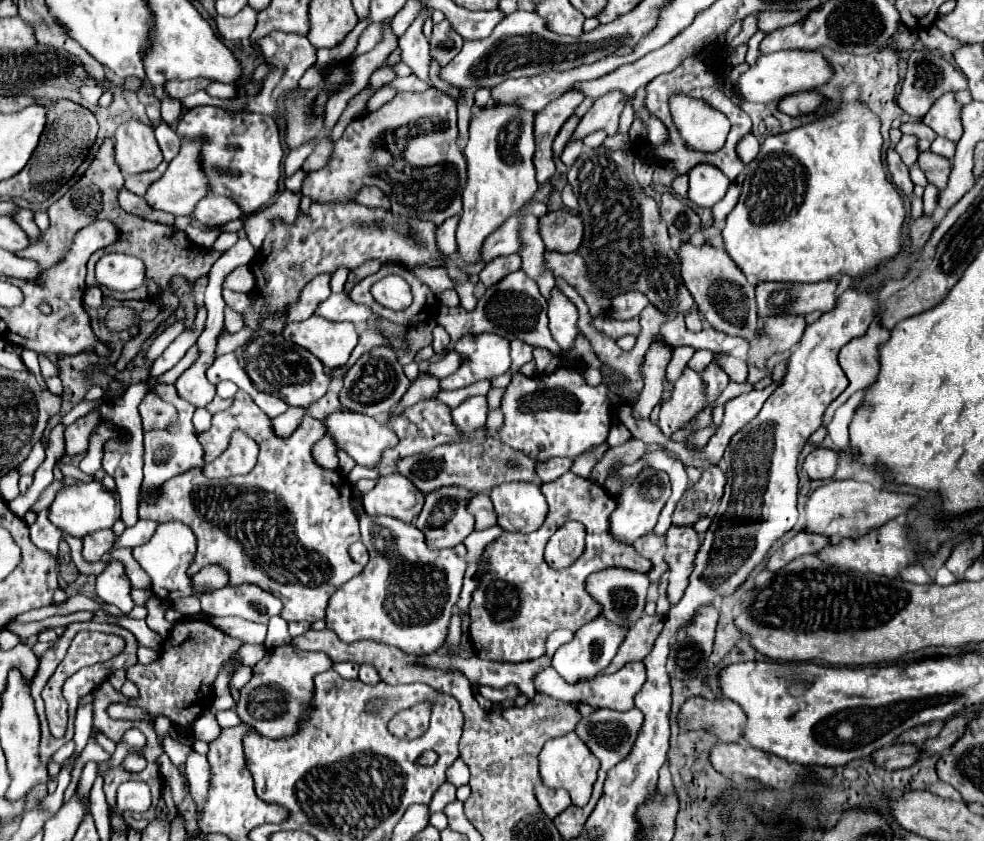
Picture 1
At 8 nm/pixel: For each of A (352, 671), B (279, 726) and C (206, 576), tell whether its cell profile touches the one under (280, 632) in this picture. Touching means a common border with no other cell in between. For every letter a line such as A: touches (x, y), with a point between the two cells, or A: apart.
A: apart
B: touches (279, 645)
C: apart

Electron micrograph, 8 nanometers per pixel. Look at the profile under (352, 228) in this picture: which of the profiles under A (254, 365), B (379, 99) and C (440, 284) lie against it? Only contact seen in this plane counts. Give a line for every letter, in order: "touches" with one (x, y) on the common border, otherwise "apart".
A: touches (270, 331)
B: apart
C: touches (427, 266)

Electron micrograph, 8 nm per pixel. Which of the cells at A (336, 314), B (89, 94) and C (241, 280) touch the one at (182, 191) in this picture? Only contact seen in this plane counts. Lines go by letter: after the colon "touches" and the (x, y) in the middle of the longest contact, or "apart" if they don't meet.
A: apart
B: apart
C: apart

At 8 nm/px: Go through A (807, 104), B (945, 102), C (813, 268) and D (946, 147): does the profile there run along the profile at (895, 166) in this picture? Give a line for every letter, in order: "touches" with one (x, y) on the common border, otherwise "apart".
A: apart
B: apart
C: touches (891, 180)
D: apart

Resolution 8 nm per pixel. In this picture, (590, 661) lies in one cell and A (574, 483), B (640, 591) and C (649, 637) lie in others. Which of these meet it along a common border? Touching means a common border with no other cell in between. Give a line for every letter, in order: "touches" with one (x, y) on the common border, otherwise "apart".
A: touches (587, 623)
B: touches (614, 623)
C: touches (616, 652)

